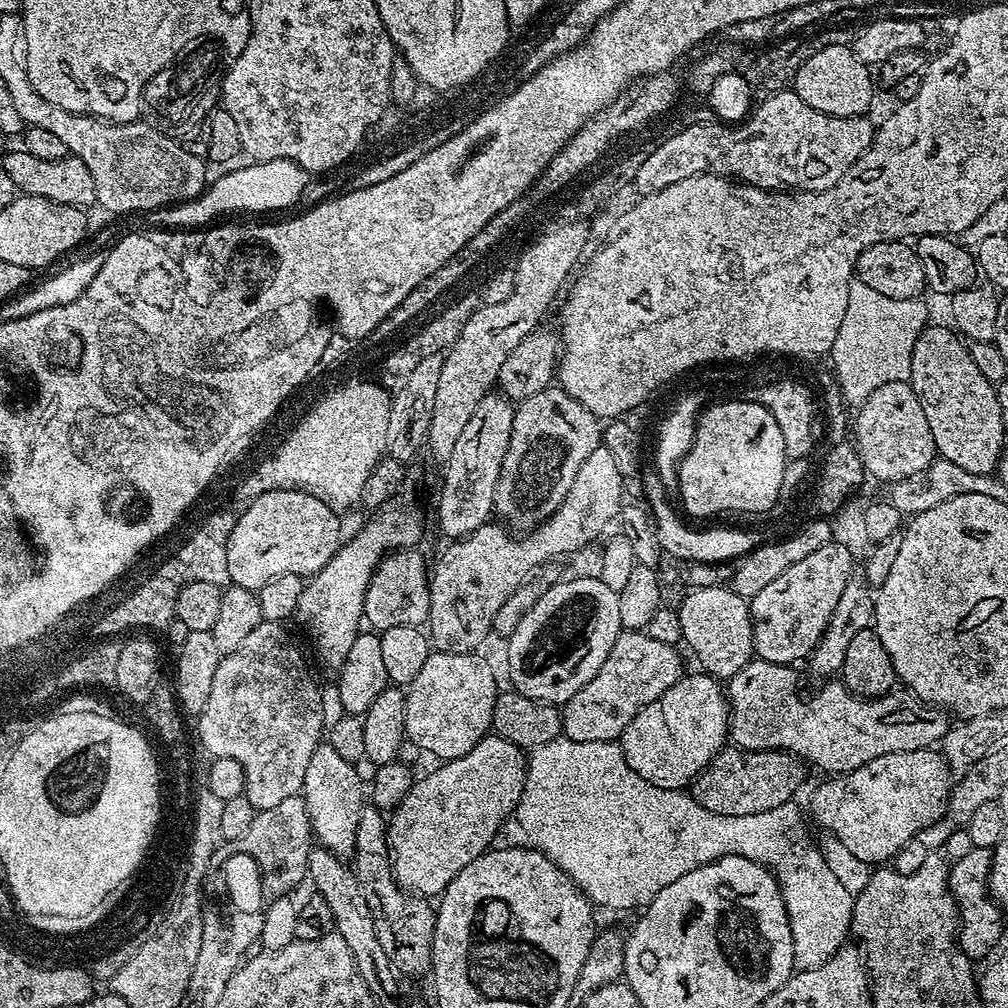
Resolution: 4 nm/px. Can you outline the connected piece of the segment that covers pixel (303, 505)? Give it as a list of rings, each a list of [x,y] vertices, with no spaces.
[[[270,490],[254,498],[254,502],[250,502],[234,522],[230,542],[226,542],[226,570],[230,570],[232,584],[259,590],[270,582],[270,578],[278,578],[278,574],[298,574],[305,578],[315,576],[340,548],[339,522],[340,516],[326,506],[326,502],[298,490]]]

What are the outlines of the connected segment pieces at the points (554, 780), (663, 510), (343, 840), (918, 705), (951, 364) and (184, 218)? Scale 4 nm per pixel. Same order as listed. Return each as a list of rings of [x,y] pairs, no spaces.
[[[561,738],[527,753],[524,789],[514,820],[528,835],[527,843],[531,847],[537,852],[545,852],[568,873],[576,887],[590,897],[593,905],[600,907],[601,904],[604,908],[643,909],[662,886],[678,882],[682,874],[690,874],[690,870],[698,866],[722,856],[750,858],[771,870],[780,883],[780,893],[790,918],[796,968],[817,968],[826,959],[824,916],[851,917],[854,894],[844,889],[830,866],[826,866],[823,851],[812,845],[812,836],[796,803],[795,799],[787,800],[782,806],[774,806],[774,810],[762,810],[762,814],[714,814],[714,810],[706,810],[706,806],[698,803],[687,791],[654,786],[646,782],[646,778],[638,778],[638,774],[630,770],[619,743],[574,742]]]
[[[649,464],[640,470],[638,478],[642,480],[642,488],[647,498],[645,501],[650,509],[657,544],[665,555],[670,554],[676,558],[694,562],[724,562],[728,559],[730,559],[729,561],[737,560],[760,546],[762,537],[752,530],[736,530],[734,528],[696,530],[686,526],[672,508],[673,503],[664,490],[657,469]]]
[[[326,742],[320,743],[314,754],[310,754],[302,795],[312,823],[315,843],[333,852],[337,860],[351,861],[354,854],[354,834],[358,832],[358,818],[366,807],[366,784],[355,773],[355,764],[340,757],[334,746]]]
[[[753,658],[727,680],[730,740],[735,747],[790,752],[828,772],[824,774],[843,774],[882,758],[882,754],[939,745],[950,727],[949,713],[925,704],[907,690],[861,698],[842,682],[824,682],[817,692],[803,696],[796,670]]]
[[[925,327],[914,342],[909,381],[922,402],[926,422],[930,422],[937,453],[972,474],[995,473],[1000,451],[1006,446],[996,385],[982,378],[970,358],[968,344],[951,327],[932,327]]]
[[[289,160],[259,161],[246,168],[222,175],[193,200],[177,202],[149,213],[151,225],[174,230],[200,228],[213,223],[228,212],[272,212],[294,205],[303,194],[308,180],[307,172]]]

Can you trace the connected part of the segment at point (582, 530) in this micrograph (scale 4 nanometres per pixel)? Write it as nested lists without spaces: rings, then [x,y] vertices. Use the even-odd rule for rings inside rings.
[[[595,448],[590,458],[582,462],[582,470],[578,470],[562,506],[543,520],[539,528],[521,535],[524,536],[521,540],[515,540],[507,527],[496,522],[478,526],[469,536],[453,539],[449,543],[452,545],[430,568],[426,631],[431,647],[438,652],[475,653],[479,649],[476,647],[487,638],[504,603],[543,560],[551,556],[567,557],[574,550],[601,539],[600,531],[607,526],[608,520],[616,520],[621,511],[623,480],[623,473],[609,448]]]

